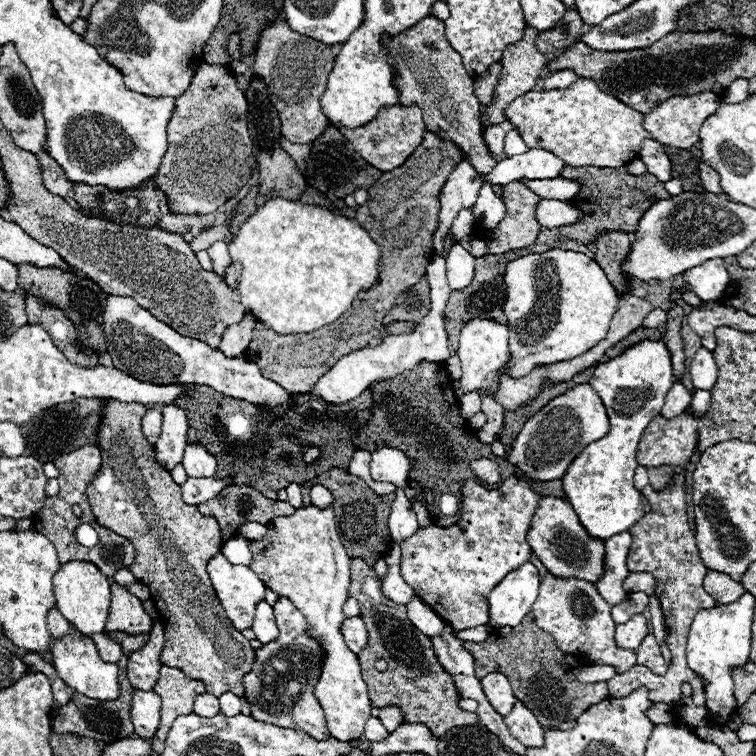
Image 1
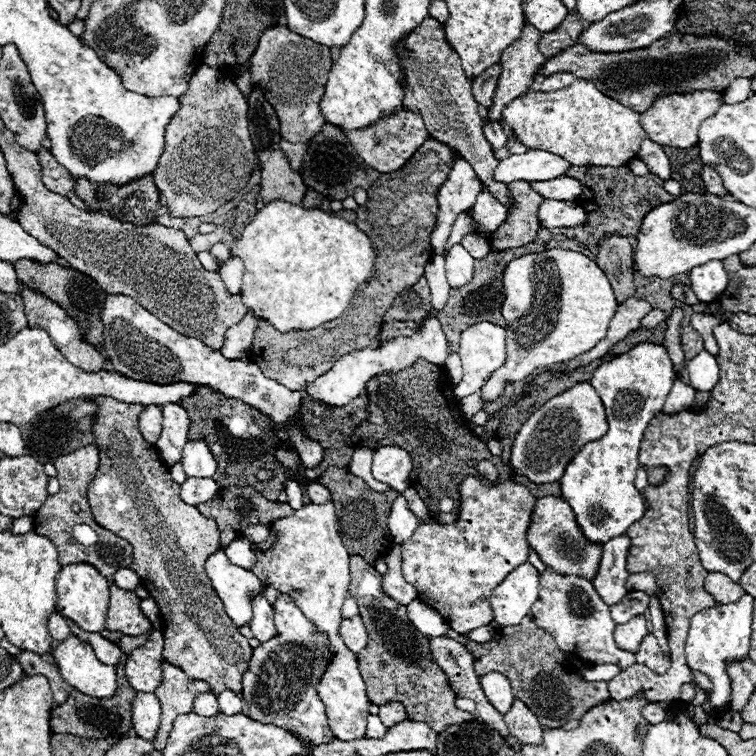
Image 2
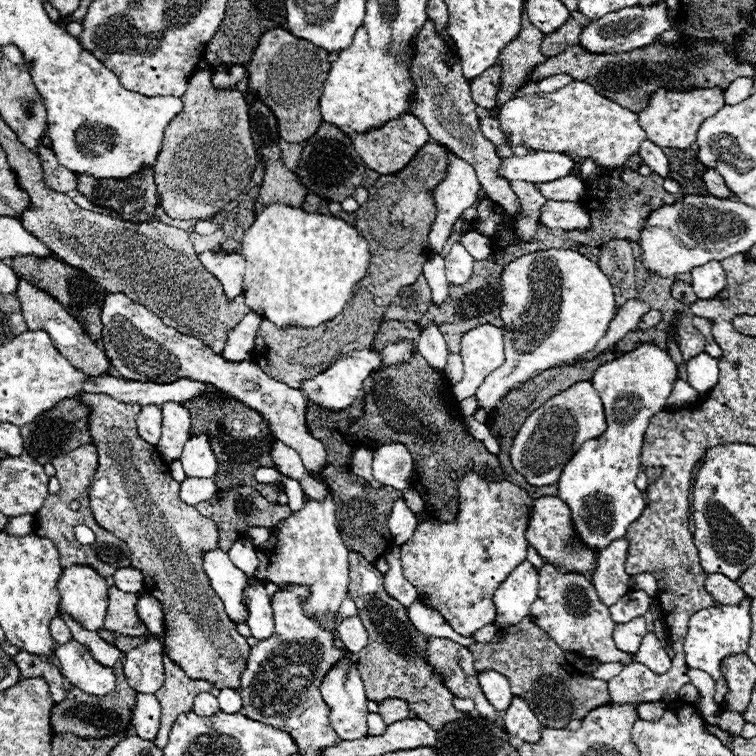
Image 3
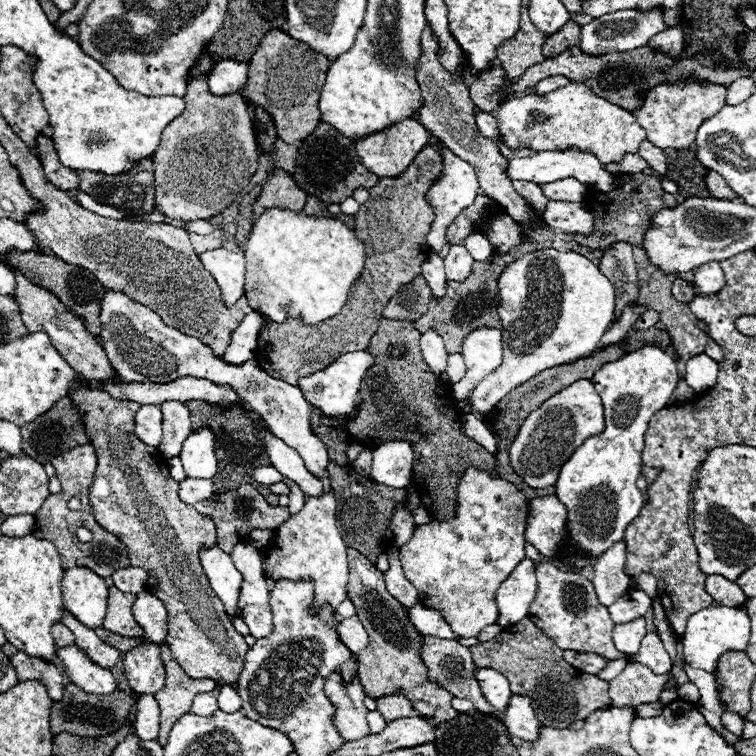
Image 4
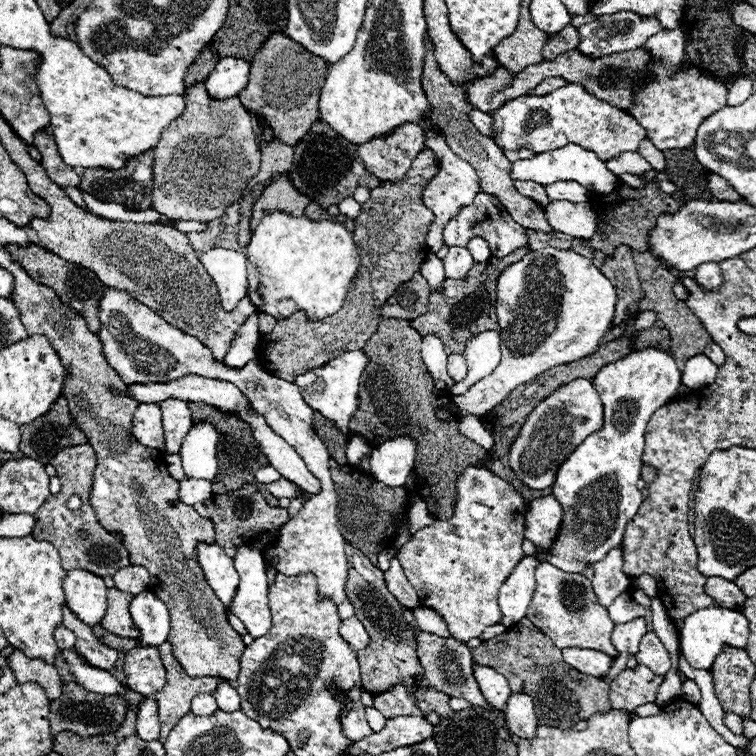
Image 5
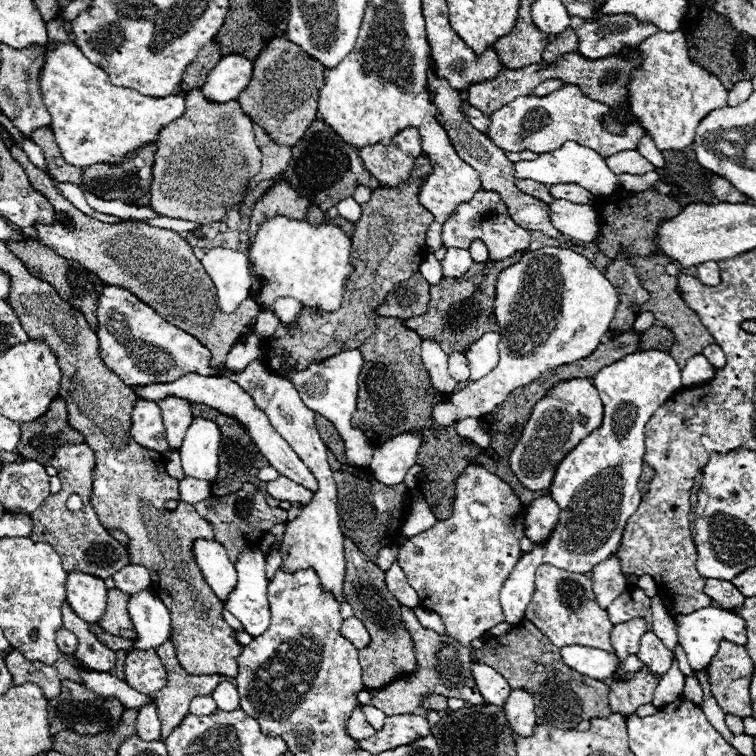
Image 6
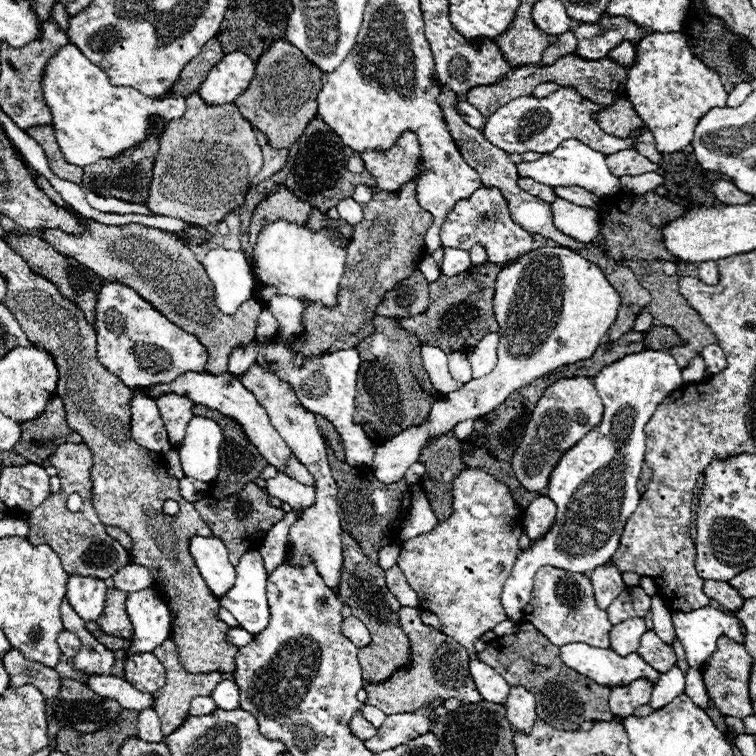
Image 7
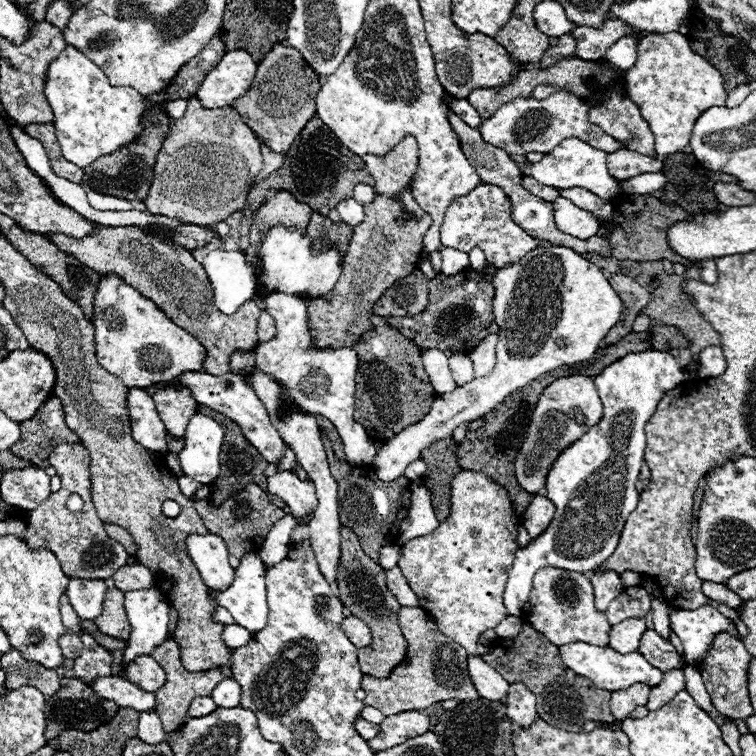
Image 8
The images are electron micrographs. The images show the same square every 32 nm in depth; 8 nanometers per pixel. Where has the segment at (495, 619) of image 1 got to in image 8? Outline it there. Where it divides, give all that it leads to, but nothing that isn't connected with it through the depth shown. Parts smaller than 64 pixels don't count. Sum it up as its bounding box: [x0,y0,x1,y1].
[504,350,684,616]

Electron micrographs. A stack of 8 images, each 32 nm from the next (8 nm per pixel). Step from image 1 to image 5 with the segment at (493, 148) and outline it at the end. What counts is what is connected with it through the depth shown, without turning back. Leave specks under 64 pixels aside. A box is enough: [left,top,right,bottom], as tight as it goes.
[470,110,494,138]

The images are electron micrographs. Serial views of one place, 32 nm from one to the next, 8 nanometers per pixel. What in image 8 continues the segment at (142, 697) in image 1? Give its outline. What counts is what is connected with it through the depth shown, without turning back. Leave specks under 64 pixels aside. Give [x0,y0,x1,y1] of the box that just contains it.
[138,710,168,744]

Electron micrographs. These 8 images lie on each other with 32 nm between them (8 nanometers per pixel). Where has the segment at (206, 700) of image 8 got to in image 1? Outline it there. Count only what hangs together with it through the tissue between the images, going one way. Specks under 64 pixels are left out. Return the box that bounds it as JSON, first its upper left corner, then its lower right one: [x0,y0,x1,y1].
[194,694,220,718]

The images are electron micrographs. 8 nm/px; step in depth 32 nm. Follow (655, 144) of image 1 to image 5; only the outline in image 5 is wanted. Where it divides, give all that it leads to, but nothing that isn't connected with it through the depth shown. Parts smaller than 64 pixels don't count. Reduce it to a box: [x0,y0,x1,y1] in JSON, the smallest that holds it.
[638,138,666,172]

